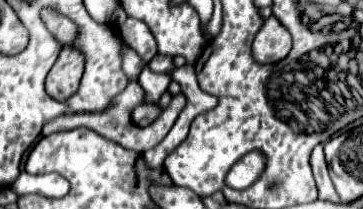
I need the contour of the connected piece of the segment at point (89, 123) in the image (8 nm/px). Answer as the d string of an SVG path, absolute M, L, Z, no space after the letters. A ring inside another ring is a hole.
M136 79L129 80L124 91L117 95L104 111L100 111L100 113L80 113L80 115L62 115L62 117L56 117L56 119L52 119L52 121L48 121L44 125L42 135L50 135L50 133L56 133L56 131L68 131L68 129L76 129L76 127L88 127L88 129L94 129L96 133L100 133L102 137L120 143L122 147L130 147L130 149L136 149L136 151L144 153L144 151L156 147L166 137L166 133L172 129L178 113L186 107L186 95L184 93L174 95L172 101L170 101L170 105L166 107L164 117L160 117L156 123L152 123L152 125L148 125L148 127L142 129L142 127L138 127L138 125L134 125L130 121L130 112L136 105L140 105L144 101L144 97L146 97L146 93L140 87L140 83Z

